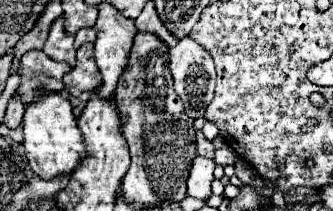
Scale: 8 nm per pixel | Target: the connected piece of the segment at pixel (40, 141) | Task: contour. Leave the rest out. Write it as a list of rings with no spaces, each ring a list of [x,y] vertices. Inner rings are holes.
[[[40,92],[34,102],[30,102],[24,110],[22,118],[24,128],[24,150],[30,168],[40,178],[54,178],[64,172],[76,170],[76,164],[80,162],[80,156],[84,156],[84,144],[82,136],[76,124],[76,118],[72,114],[72,104],[62,98],[60,92]]]

